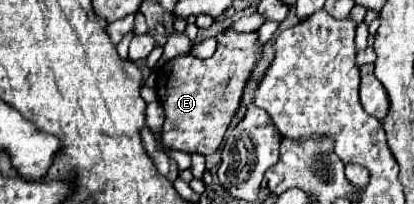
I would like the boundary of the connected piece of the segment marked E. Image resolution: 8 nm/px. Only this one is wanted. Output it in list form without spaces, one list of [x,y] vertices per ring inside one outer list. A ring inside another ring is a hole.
[[[224,30],[216,36],[218,46],[214,56],[200,60],[192,54],[182,54],[168,60],[156,82],[156,94],[164,106],[166,120],[160,130],[160,144],[166,150],[182,150],[188,154],[214,154],[240,106],[242,92],[250,80],[250,72],[262,58],[258,32]]]

